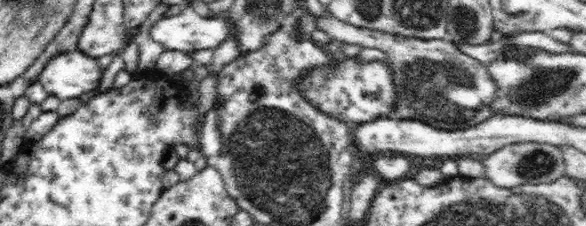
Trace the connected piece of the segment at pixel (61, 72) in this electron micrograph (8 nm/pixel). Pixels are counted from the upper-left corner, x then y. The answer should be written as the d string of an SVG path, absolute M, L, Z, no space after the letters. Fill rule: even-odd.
M77 50L57 55L37 80L50 96L66 100L93 93L100 85L102 74L103 70L94 58Z

